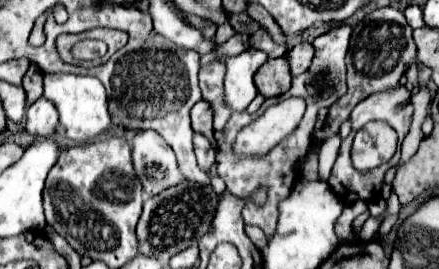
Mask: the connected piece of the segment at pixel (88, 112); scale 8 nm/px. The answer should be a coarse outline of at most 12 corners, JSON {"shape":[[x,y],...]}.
{"shape":[[46,74],[44,98],[66,138],[112,130],[106,90],[94,76]]}

